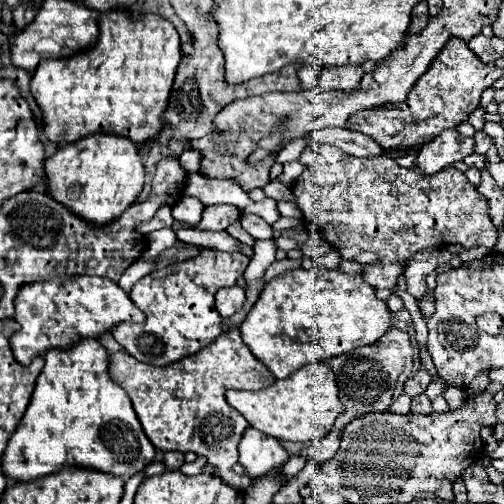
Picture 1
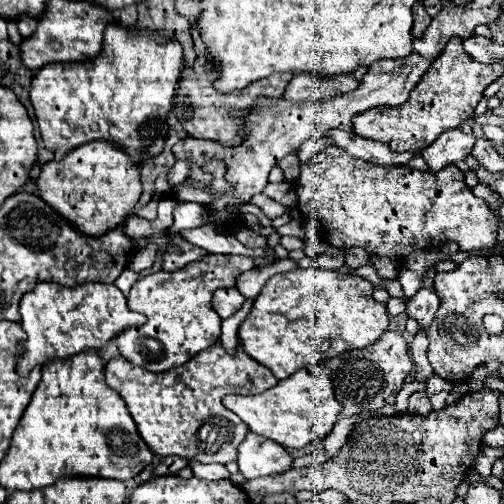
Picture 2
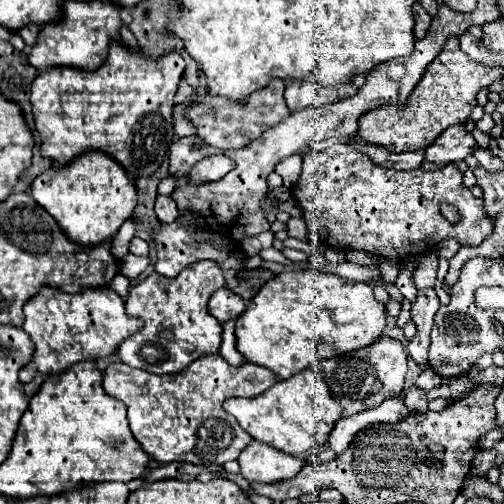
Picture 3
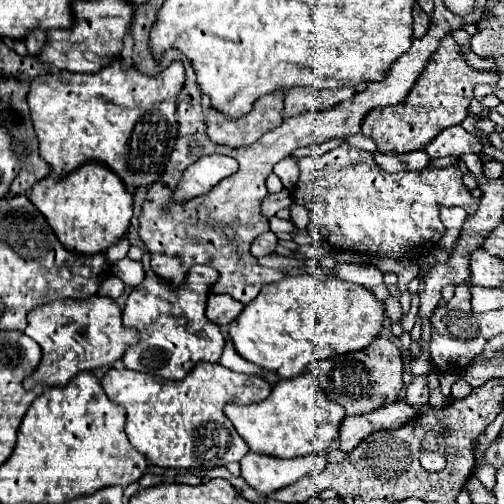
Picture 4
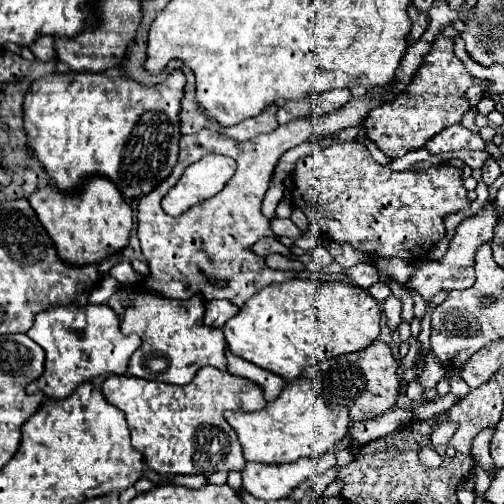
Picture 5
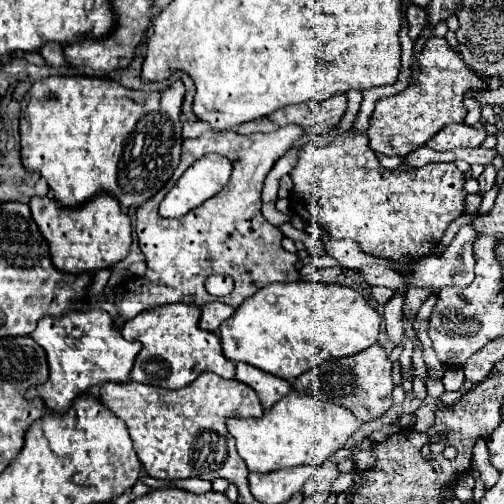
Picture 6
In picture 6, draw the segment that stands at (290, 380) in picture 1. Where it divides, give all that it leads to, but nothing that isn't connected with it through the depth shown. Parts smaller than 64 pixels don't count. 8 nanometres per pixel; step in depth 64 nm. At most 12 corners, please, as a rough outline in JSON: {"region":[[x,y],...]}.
{"region":[[290,390],[260,418],[228,418],[248,470],[320,464],[362,422]]}

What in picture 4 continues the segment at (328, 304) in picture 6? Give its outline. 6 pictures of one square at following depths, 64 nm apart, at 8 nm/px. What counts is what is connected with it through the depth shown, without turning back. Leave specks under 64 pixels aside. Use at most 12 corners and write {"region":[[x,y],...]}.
{"region":[[284,276],[228,326],[294,378],[382,332],[384,304],[336,276]]}

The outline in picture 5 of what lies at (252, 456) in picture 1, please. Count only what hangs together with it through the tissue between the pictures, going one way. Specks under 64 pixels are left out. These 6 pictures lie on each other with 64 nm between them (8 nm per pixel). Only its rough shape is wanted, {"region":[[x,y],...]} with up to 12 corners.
{"region":[[336,456],[292,464],[246,462],[242,486],[256,498],[286,498],[302,480],[336,466]]}

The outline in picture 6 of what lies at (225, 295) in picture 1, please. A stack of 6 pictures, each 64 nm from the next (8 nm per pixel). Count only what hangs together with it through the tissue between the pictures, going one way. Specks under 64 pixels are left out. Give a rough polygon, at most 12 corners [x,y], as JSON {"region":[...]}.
{"region":[[224,302],[202,306],[200,328],[218,332],[234,314]]}

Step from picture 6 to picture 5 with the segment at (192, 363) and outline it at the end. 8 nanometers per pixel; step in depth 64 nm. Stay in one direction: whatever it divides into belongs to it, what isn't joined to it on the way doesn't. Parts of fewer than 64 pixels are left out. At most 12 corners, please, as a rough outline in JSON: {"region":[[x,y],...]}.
{"region":[[136,292],[120,328],[132,376],[182,386],[226,368],[204,298]]}

